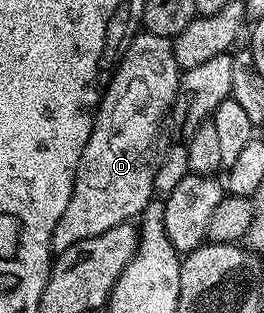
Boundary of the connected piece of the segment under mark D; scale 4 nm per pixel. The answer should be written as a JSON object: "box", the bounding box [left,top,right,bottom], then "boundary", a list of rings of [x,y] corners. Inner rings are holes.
{"box":[52,33,180,251],"boundary":[[[136,33],[95,111],[93,132],[77,167],[73,196],[53,232],[52,251],[64,250],[81,240],[101,236],[101,232],[109,232],[117,224],[138,219],[152,205],[159,133],[163,130],[163,121],[166,118],[168,121],[172,113],[180,77],[172,39]]]}

